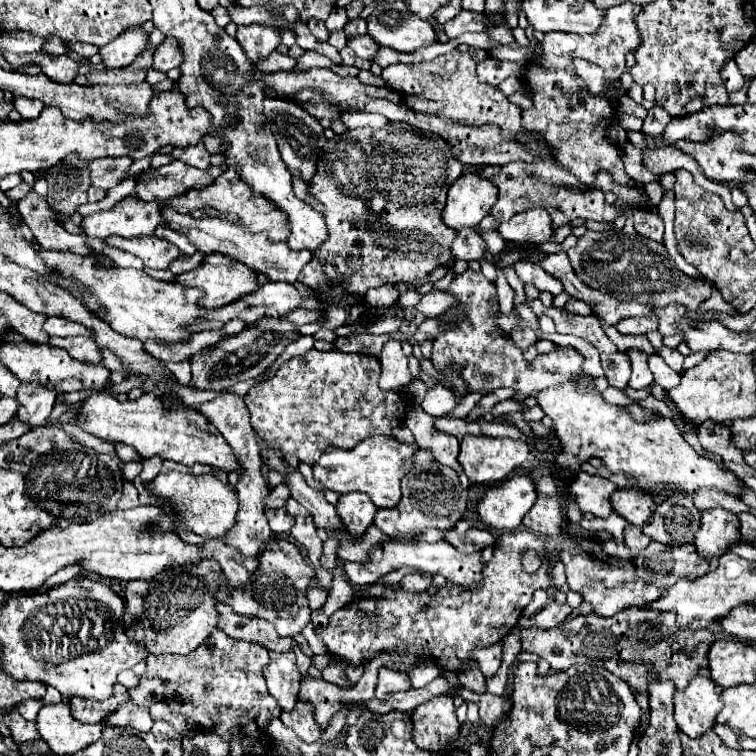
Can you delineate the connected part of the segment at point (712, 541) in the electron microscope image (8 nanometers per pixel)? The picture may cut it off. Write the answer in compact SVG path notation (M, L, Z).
M711 508L701 512L701 528L695 534L695 546L701 556L725 554L731 542L737 542L739 520L725 508Z

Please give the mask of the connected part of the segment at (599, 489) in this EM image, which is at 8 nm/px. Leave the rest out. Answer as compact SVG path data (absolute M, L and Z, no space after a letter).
M579 472L579 476L569 486L579 510L583 514L591 512L597 518L607 518L613 512L611 504L609 504L609 494L615 488L617 486L613 482L609 482L601 476L591 476L587 472Z

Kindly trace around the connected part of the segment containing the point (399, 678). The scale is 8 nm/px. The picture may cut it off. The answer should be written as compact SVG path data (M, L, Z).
M385 666L379 668L379 682L377 682L377 690L375 690L375 696L379 700L387 698L389 694L403 692L409 688L411 688L411 682L409 682L407 674L399 672L399 670L387 670Z

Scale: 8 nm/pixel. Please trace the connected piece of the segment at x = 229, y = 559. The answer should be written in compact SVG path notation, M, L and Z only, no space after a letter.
M205 540L203 548L213 552L213 558L221 564L229 584L233 588L245 588L250 576L257 570L255 558L239 558L229 546L223 546L219 540Z

